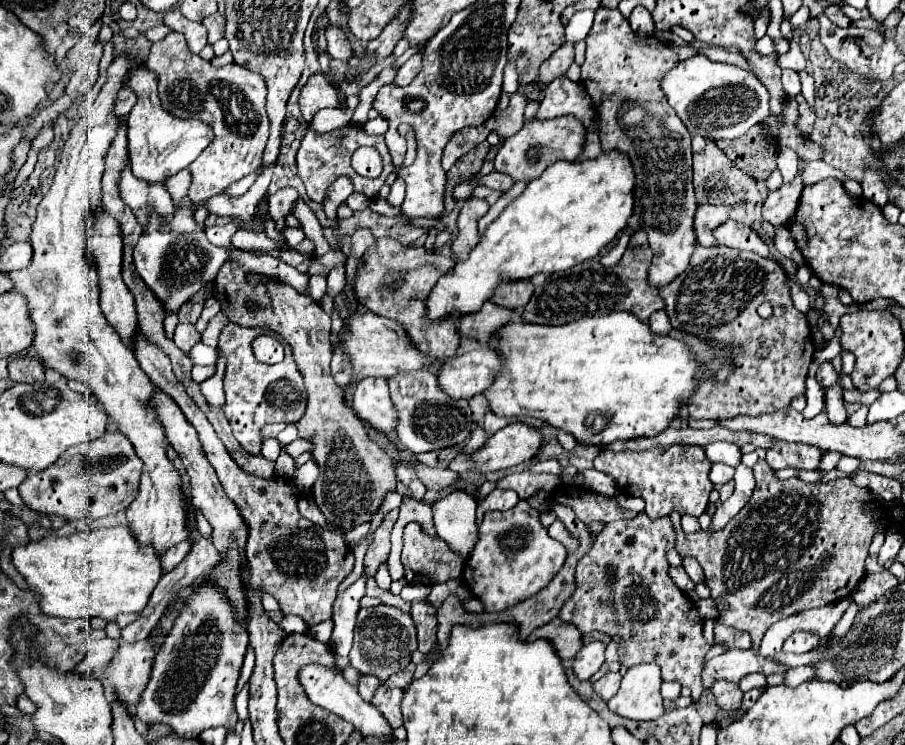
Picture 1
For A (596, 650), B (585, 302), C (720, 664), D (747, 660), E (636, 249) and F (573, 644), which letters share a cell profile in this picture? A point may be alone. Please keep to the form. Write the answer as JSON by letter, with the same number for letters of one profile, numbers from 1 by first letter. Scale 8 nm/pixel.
{"A":1,"B":2,"C":3,"D":3,"E":2,"F":4}

